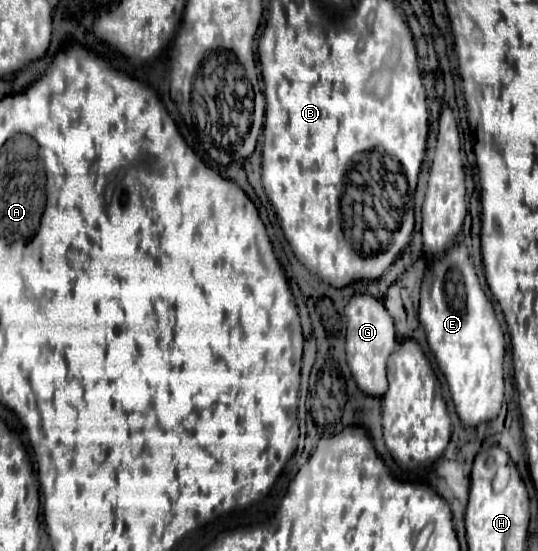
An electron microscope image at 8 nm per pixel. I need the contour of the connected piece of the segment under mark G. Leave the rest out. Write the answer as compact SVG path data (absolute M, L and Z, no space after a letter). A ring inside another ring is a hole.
M355 292L345 306L347 316L347 362L351 368L351 374L357 382L357 386L365 394L383 396L383 390L387 390L387 358L397 346L397 334L393 326L393 316L385 308L383 300Z

